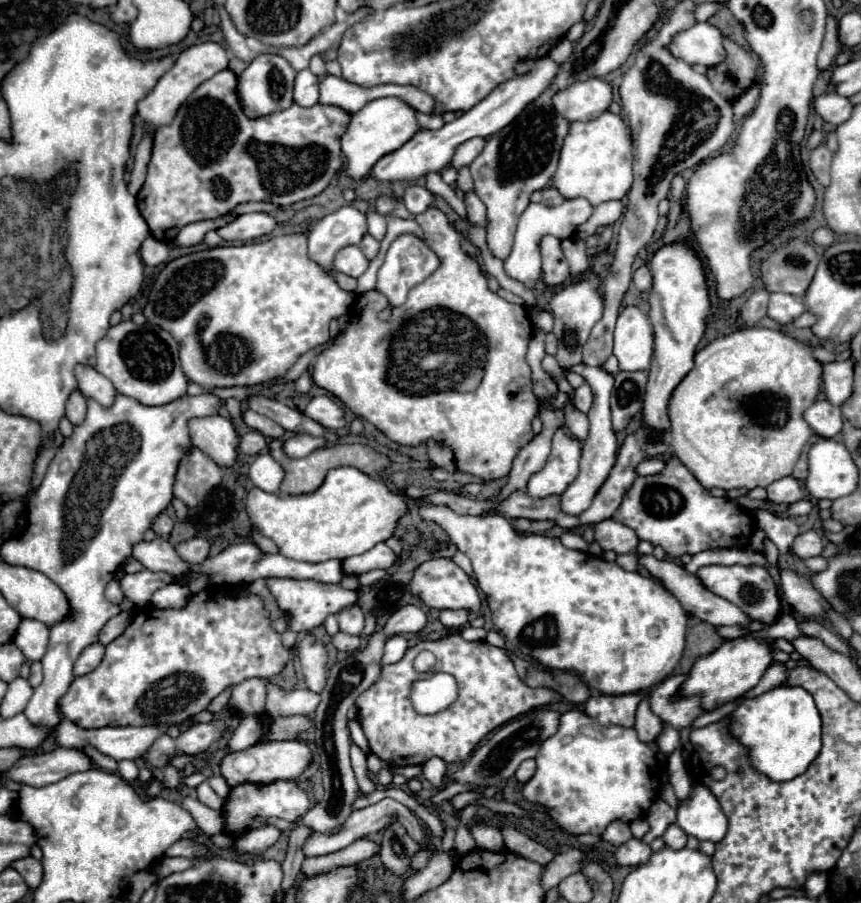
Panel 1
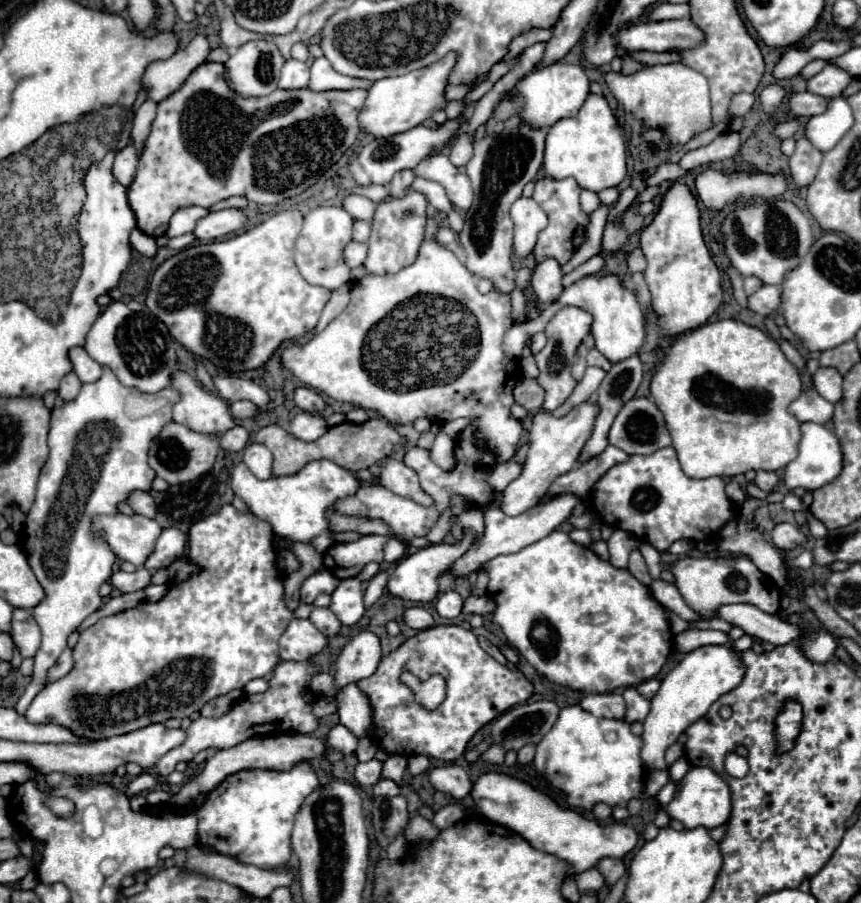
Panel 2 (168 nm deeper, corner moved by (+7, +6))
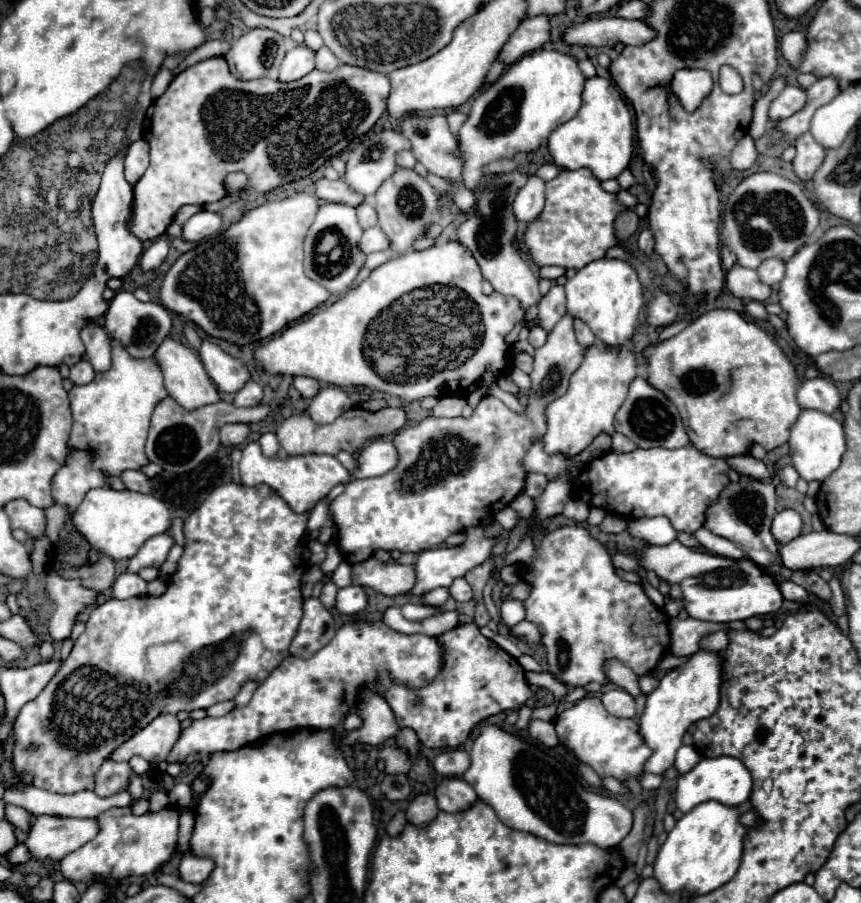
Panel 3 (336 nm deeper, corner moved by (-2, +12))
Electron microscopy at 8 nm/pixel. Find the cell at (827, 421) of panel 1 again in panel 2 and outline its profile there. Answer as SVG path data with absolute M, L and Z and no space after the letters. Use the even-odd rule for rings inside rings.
M814 388L804 390L800 398L796 398L790 408L788 408L800 422L816 422L816 424L826 424L832 420L834 406L824 400Z

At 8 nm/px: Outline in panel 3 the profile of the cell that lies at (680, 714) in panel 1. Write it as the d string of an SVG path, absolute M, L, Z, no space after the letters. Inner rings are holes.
M653 674L639 676L639 688L641 688L641 692L645 692L645 694L651 694L651 692L657 688L657 684L659 684L659 680L657 680Z

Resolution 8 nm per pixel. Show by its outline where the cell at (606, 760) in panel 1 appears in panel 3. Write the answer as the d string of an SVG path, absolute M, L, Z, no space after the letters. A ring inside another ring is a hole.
M585 696L573 708L567 708L555 718L555 730L561 742L575 754L577 760L589 764L601 778L613 776L617 780L639 778L643 764L651 756L651 748L639 736L637 720L611 716L597 696Z

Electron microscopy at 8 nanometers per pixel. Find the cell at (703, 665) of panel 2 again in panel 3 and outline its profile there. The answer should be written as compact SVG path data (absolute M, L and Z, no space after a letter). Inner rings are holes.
M695 652L683 666L667 672L659 686L647 696L643 714L639 716L639 732L645 744L653 750L649 760L643 764L643 772L663 774L675 762L675 752L681 746L683 734L691 724L711 716L719 706L721 688L721 656L713 652Z

